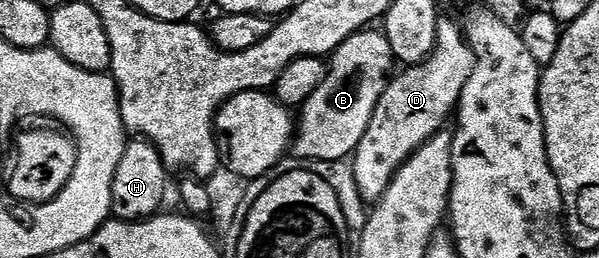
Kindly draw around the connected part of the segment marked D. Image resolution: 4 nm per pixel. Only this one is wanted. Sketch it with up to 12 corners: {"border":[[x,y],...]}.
{"border":[[464,29],[389,80],[350,157],[375,202],[445,127],[476,65]]}

